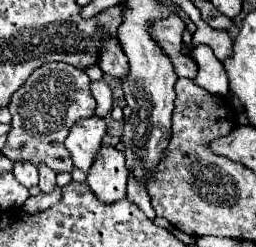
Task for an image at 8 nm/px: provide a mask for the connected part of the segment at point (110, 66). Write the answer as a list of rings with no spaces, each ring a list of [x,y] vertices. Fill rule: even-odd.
[[[105,38],[99,68],[117,80],[121,80],[121,78],[125,78],[125,74],[129,74],[129,62],[127,62],[125,54],[121,54],[121,46],[115,38]]]

